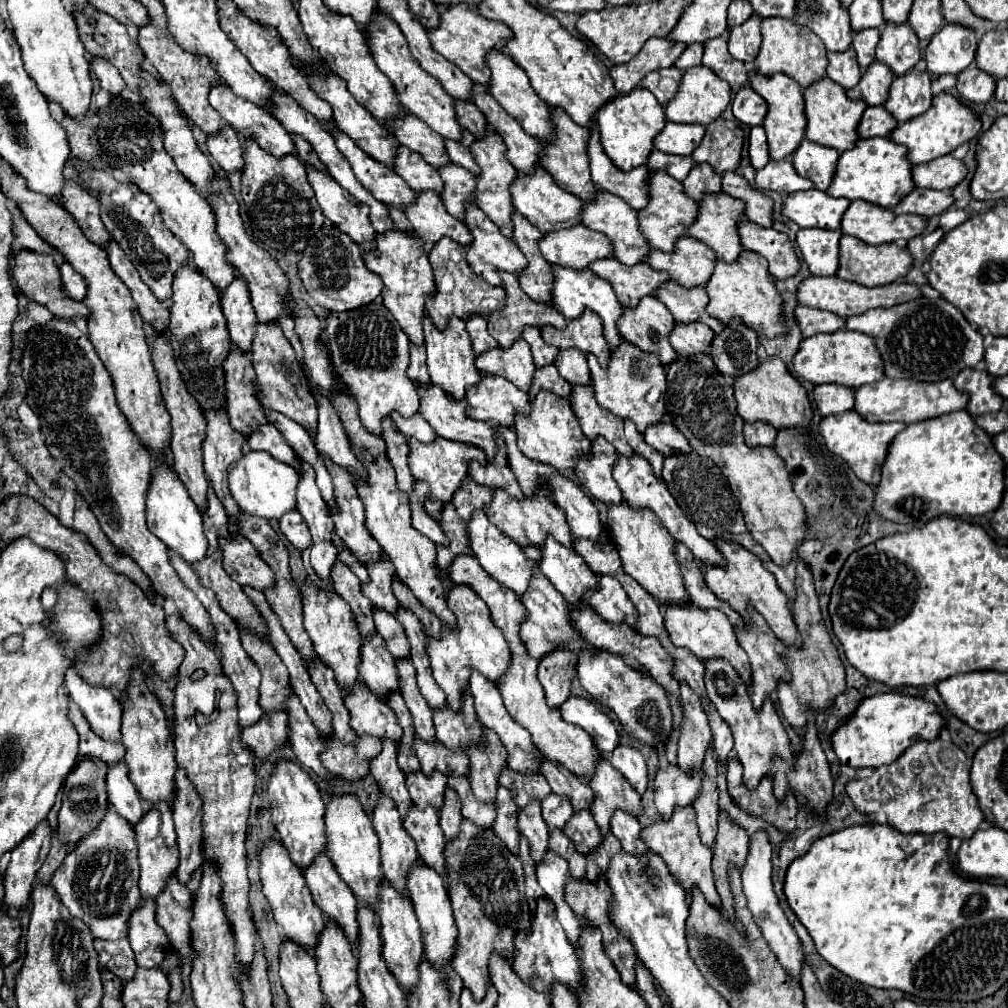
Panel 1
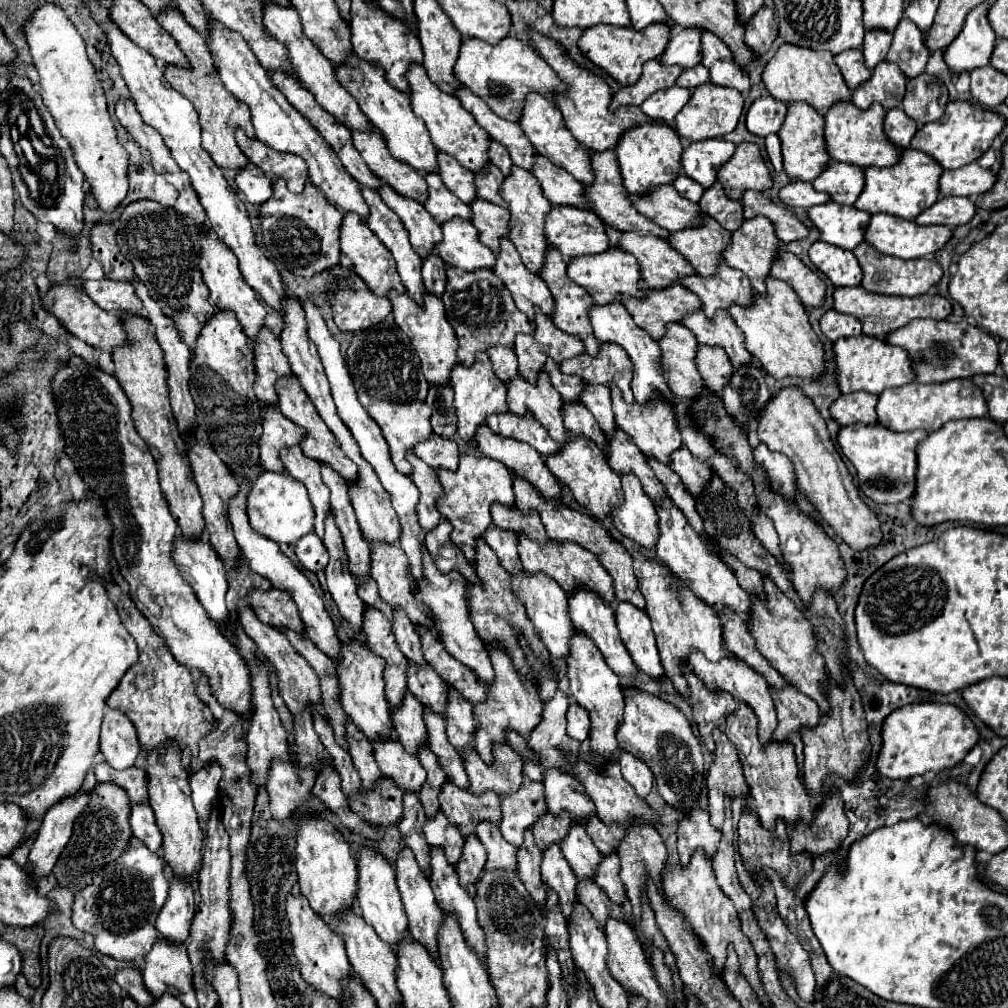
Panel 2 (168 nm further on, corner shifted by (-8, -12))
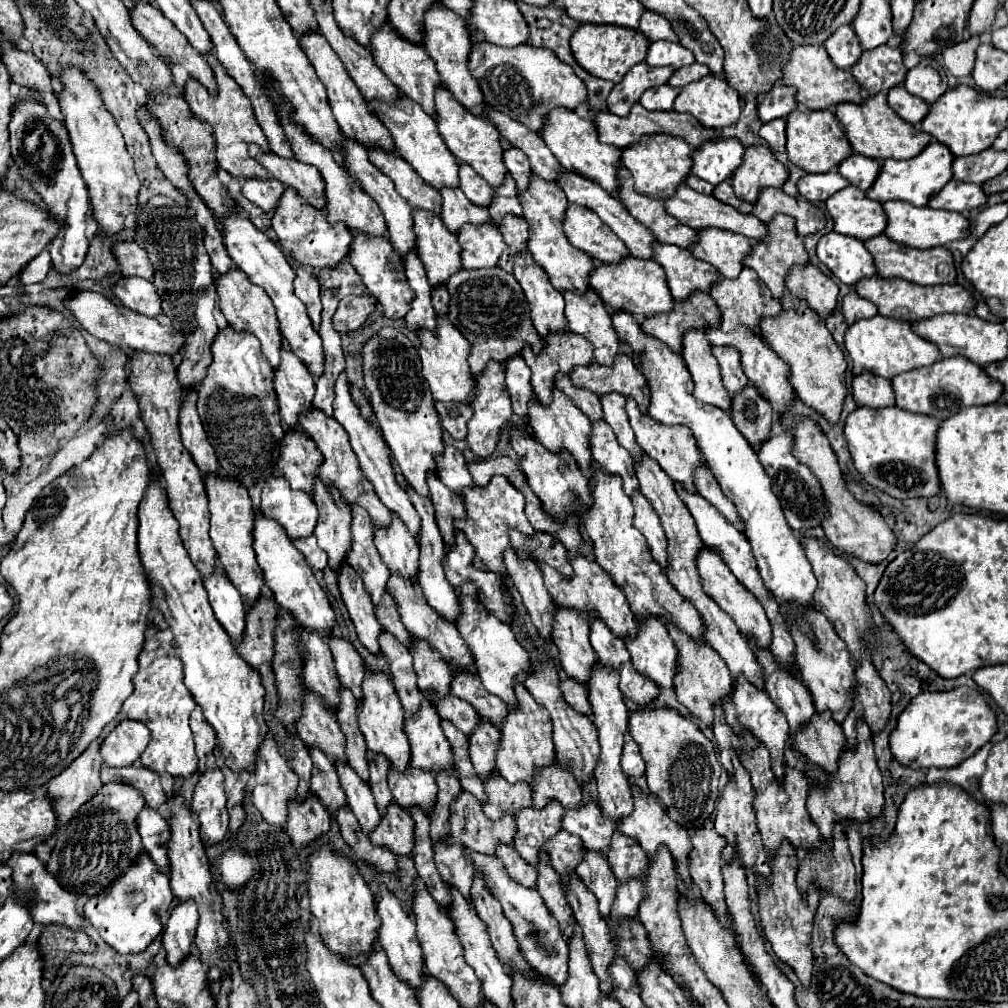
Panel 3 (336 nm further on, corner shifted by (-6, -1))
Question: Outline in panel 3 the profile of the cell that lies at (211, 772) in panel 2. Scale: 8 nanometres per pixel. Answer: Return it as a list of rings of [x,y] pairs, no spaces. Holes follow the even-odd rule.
[[[193,716],[189,722],[193,736],[195,736],[195,752],[199,756],[199,768],[205,770],[205,754],[211,752],[215,748],[215,732],[213,728],[201,718],[201,716]]]

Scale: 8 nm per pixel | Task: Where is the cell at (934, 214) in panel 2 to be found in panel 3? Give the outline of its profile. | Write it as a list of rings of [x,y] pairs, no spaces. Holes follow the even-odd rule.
[[[951,180],[935,198],[931,198],[931,208],[943,208],[943,210],[955,210],[967,214],[973,208],[985,206],[987,194],[979,184],[971,182],[957,182]]]

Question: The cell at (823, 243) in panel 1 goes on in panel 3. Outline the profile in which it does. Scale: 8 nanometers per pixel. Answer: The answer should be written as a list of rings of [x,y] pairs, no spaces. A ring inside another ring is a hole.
[[[829,232],[819,240],[817,256],[847,286],[877,274],[873,256],[859,238]]]

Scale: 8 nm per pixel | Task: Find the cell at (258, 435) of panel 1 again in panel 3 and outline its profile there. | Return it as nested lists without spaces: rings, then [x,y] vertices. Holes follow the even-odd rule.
[[[321,480],[315,484],[315,504],[319,510],[319,522],[315,526],[315,536],[319,546],[329,556],[329,568],[339,574],[349,548],[351,548],[351,508],[341,502],[337,490],[327,490]]]

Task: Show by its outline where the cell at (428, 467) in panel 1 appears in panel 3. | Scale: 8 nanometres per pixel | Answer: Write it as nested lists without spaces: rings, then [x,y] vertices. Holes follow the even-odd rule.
[[[493,476],[493,480],[489,482],[489,486],[485,490],[481,488],[471,488],[465,490],[463,496],[465,508],[467,508],[467,518],[465,520],[457,520],[455,526],[467,536],[467,540],[471,542],[471,546],[477,552],[475,558],[475,568],[479,570],[491,570],[495,574],[509,574],[503,562],[503,554],[505,550],[511,548],[509,542],[509,528],[517,528],[519,532],[525,532],[525,536],[533,536],[533,526],[529,524],[529,520],[525,518],[525,498],[523,494],[505,478],[505,476]]]

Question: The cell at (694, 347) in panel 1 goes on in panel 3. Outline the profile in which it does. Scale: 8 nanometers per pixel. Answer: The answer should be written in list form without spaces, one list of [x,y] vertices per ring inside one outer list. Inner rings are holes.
[[[713,346],[713,356],[717,358],[721,366],[723,384],[731,394],[739,394],[749,380],[745,378],[745,372],[741,368],[741,354],[735,348],[729,346]]]

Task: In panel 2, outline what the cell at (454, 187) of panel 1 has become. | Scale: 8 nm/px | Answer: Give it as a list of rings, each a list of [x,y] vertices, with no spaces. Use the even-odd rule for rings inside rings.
[[[479,197],[471,201],[471,209],[473,209],[471,223],[479,231],[479,241],[483,241],[493,253],[497,253],[499,239],[509,233],[507,209]]]

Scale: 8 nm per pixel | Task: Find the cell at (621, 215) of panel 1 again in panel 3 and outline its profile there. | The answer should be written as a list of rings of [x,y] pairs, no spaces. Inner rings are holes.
[[[655,244],[655,262],[663,266],[675,300],[687,300],[693,292],[709,292],[719,280],[717,268],[697,260],[689,250],[673,244]]]

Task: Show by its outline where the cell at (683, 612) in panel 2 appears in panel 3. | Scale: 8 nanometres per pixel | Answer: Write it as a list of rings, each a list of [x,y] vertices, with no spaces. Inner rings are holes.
[[[667,624],[669,636],[673,638],[675,646],[679,648],[679,674],[675,678],[675,694],[677,700],[695,716],[699,718],[707,728],[713,724],[713,708],[723,706],[725,700],[729,700],[729,692],[733,692],[733,676],[721,656],[713,652],[711,646],[695,644],[687,634],[679,632],[679,628]]]

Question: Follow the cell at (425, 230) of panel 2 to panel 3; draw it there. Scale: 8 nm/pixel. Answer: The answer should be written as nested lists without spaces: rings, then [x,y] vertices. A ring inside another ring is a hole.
[[[413,210],[417,254],[427,270],[431,288],[445,286],[449,276],[461,270],[461,246],[439,216],[425,210]]]

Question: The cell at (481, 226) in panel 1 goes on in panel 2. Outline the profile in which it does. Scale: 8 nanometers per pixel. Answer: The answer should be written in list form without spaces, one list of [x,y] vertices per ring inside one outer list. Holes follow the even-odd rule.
[[[505,237],[505,249],[499,249],[493,273],[511,291],[515,307],[533,321],[533,305],[541,307],[543,313],[553,313],[553,297],[545,281],[523,267],[515,245]]]

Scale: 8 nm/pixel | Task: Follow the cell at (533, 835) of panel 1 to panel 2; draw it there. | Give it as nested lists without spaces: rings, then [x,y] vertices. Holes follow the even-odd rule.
[[[549,845],[543,851],[541,875],[543,875],[543,881],[557,893],[559,909],[567,917],[571,913],[573,901],[577,899],[577,893],[575,893],[577,877],[571,871],[569,863],[565,861],[565,857],[563,857],[563,853],[561,853],[561,849],[557,845]]]

